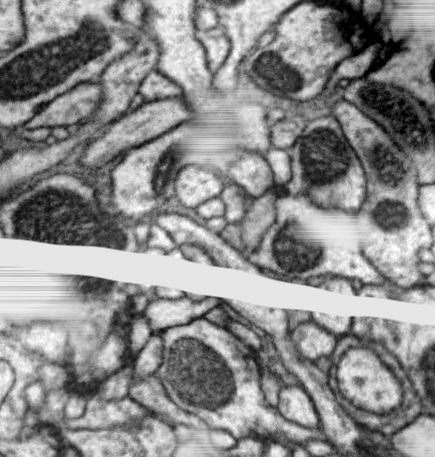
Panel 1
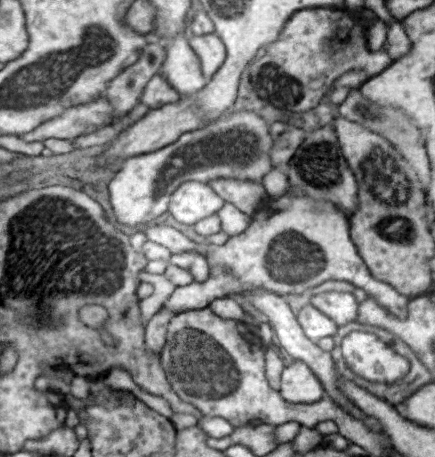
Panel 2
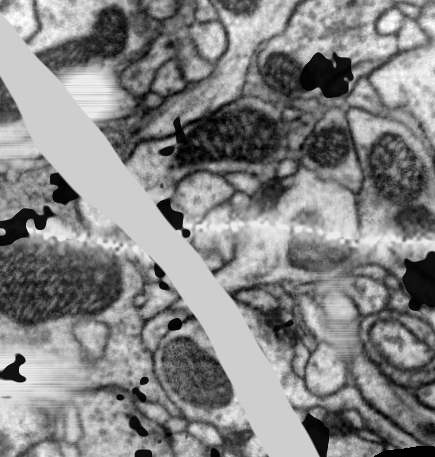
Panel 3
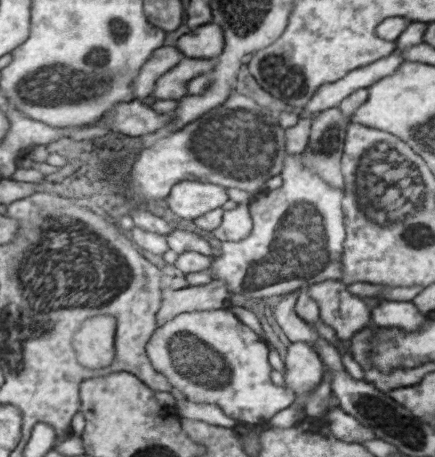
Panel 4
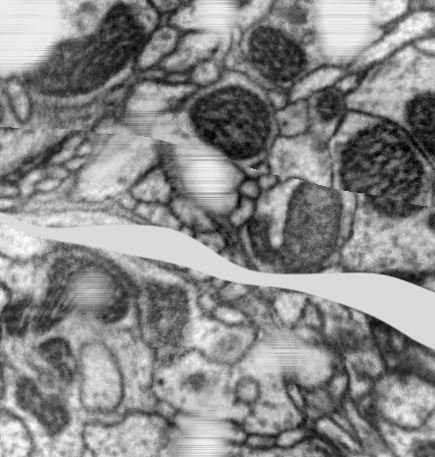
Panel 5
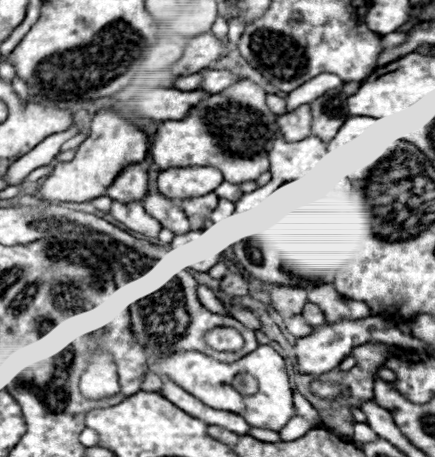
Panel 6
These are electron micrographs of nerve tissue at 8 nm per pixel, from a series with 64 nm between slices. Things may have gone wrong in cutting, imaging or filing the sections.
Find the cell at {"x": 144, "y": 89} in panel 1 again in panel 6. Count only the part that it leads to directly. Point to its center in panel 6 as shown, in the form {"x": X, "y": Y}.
{"x": 203, "y": 51}

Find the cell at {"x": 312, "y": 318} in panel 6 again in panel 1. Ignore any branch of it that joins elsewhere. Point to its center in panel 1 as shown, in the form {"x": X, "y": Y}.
{"x": 311, "y": 342}

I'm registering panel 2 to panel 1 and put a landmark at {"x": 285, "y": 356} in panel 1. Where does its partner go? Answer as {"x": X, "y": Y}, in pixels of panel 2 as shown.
{"x": 288, "y": 341}

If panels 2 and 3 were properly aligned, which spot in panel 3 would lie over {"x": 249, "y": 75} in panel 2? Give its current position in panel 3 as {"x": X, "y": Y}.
{"x": 255, "y": 65}

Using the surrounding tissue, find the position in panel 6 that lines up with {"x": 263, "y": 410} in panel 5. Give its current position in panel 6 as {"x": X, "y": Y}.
{"x": 261, "y": 403}

